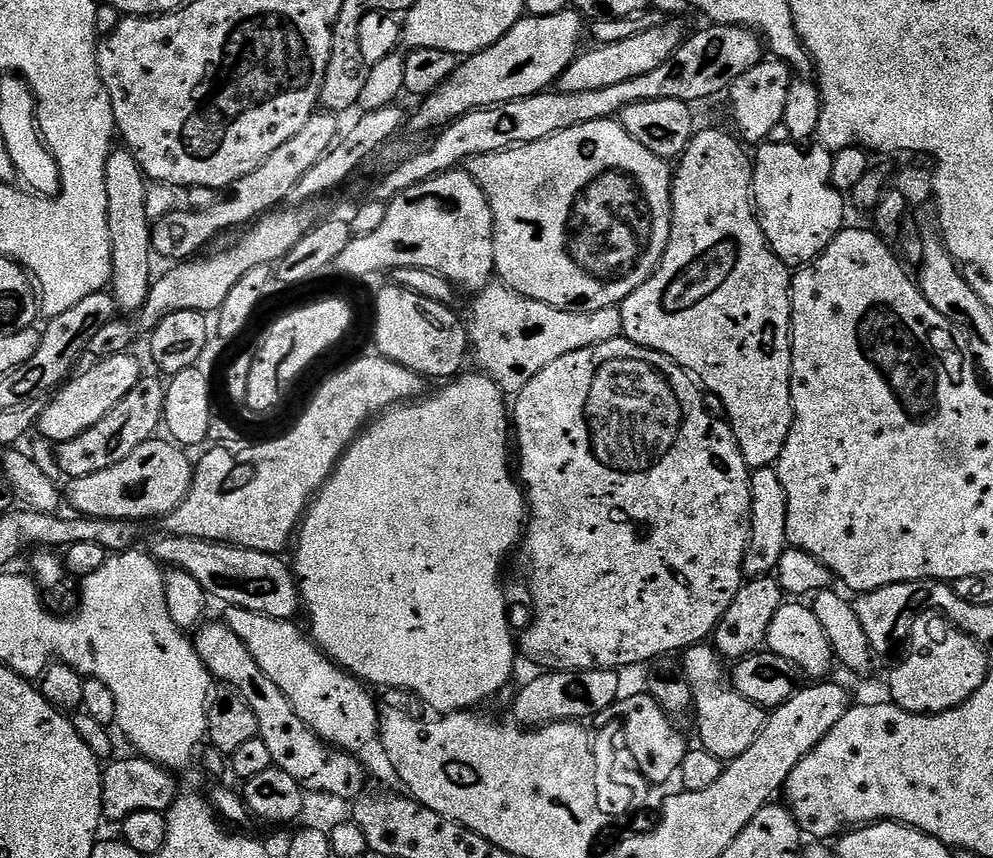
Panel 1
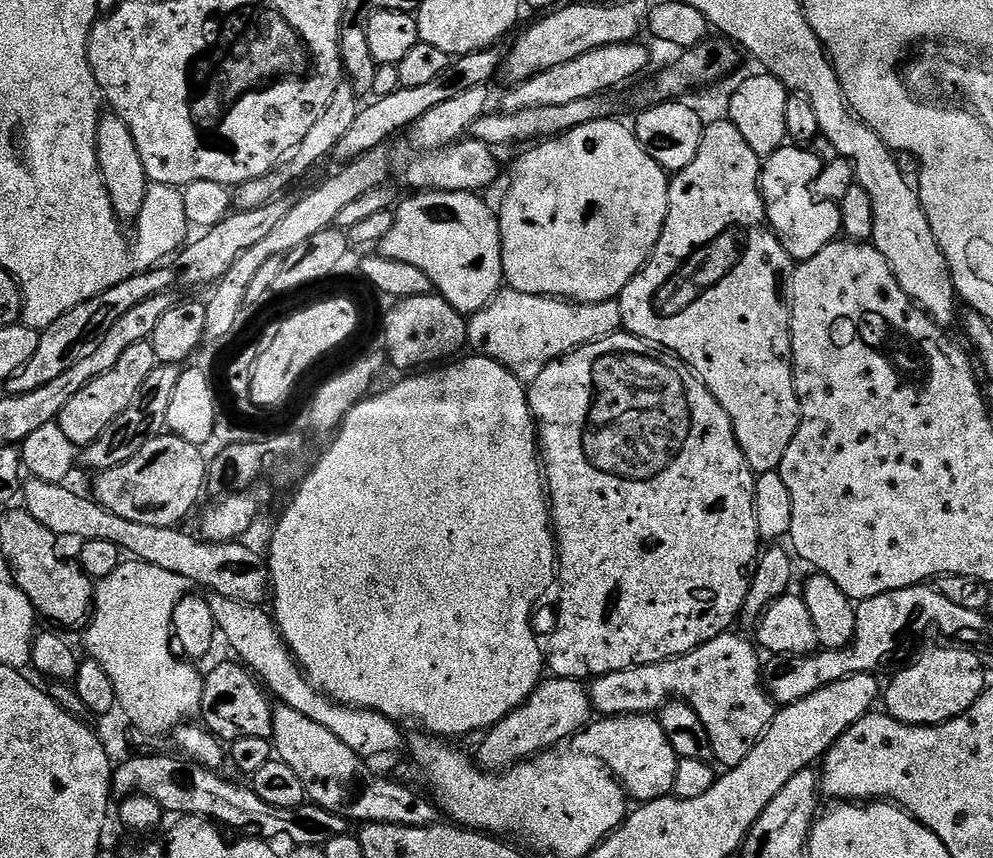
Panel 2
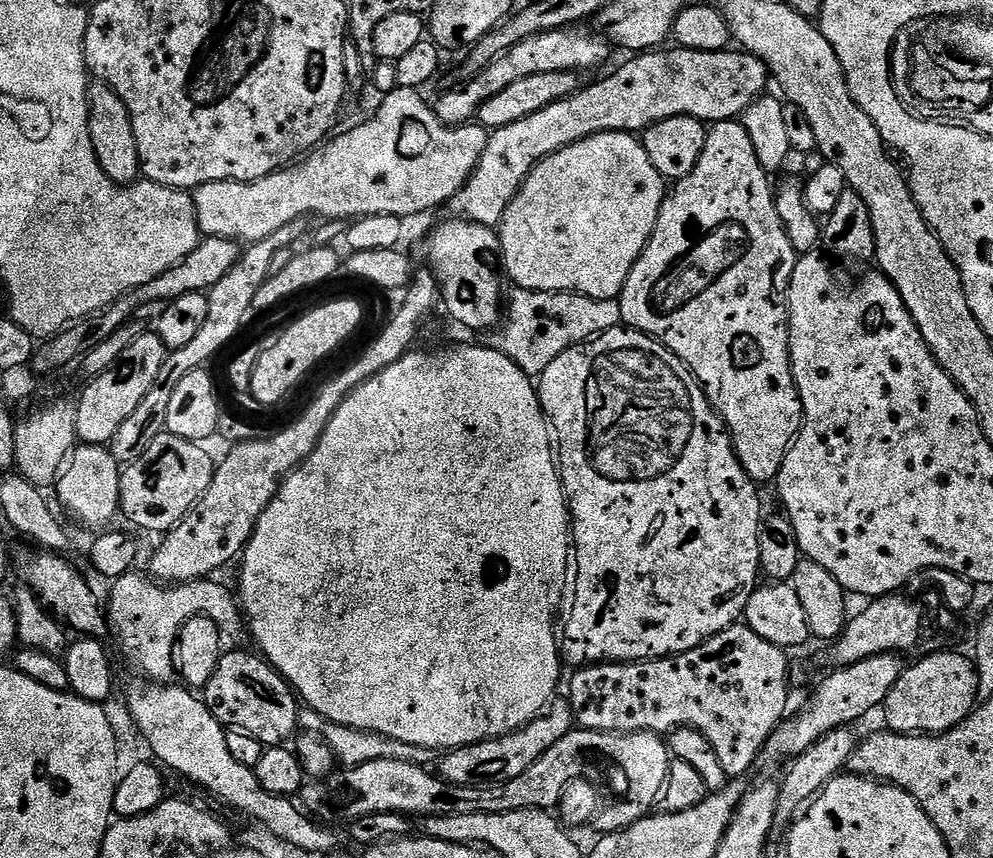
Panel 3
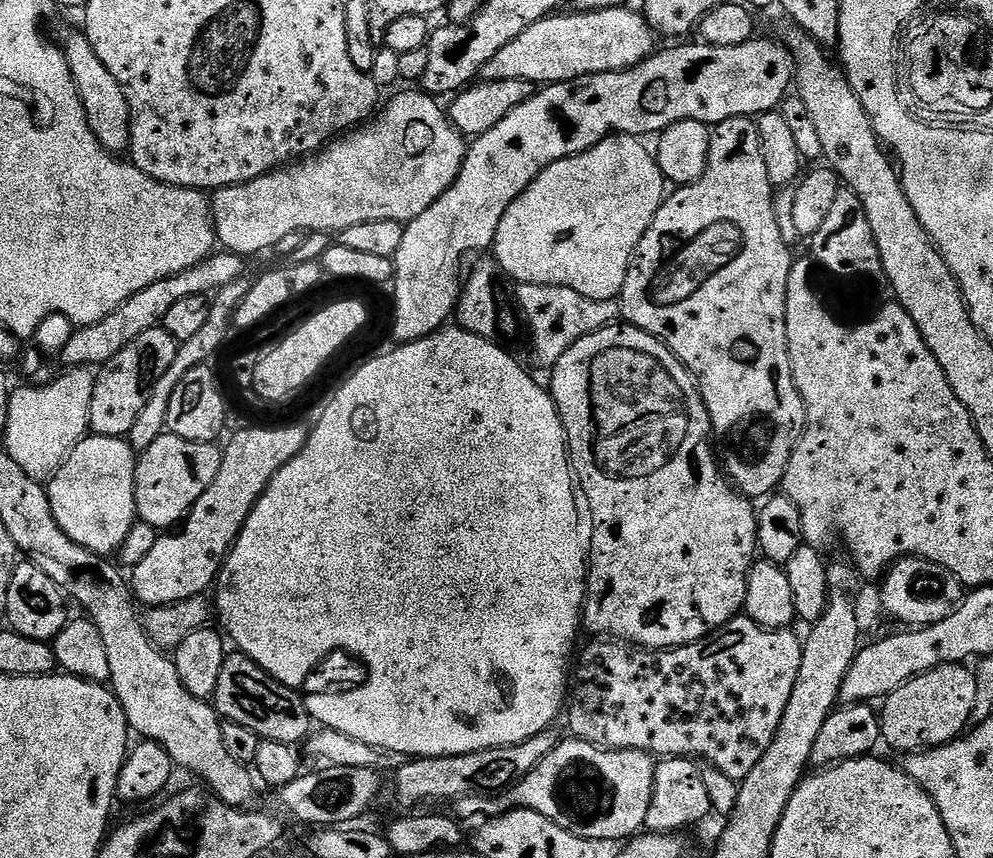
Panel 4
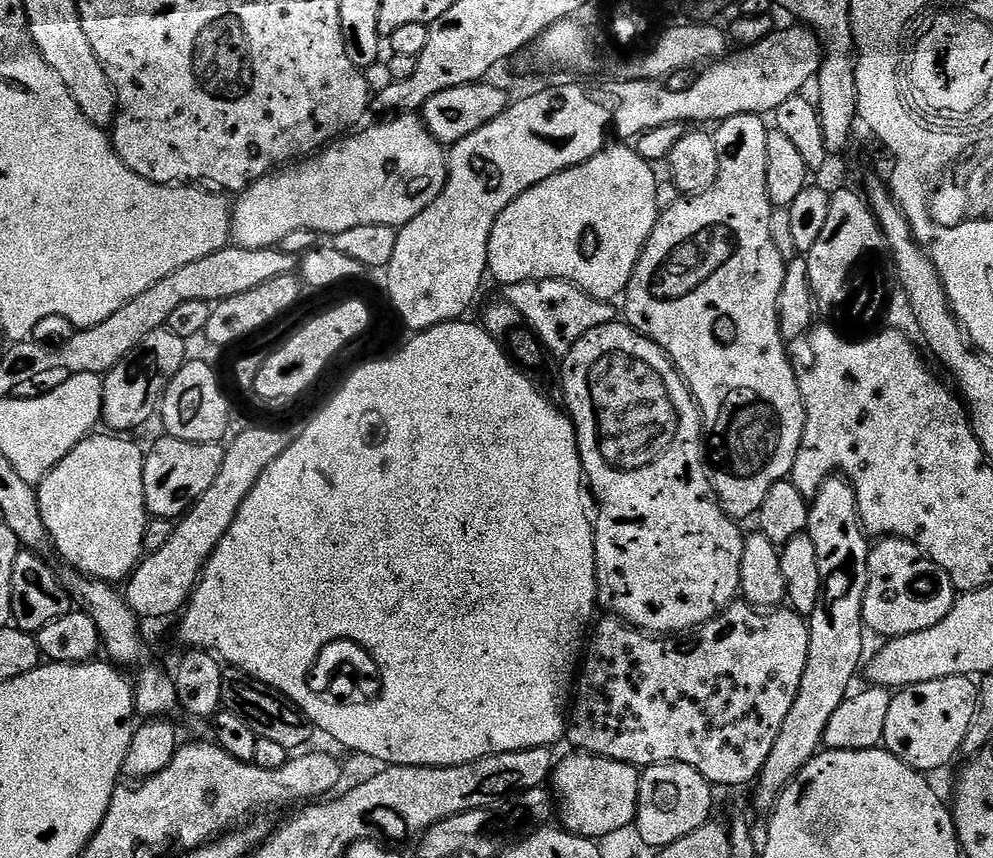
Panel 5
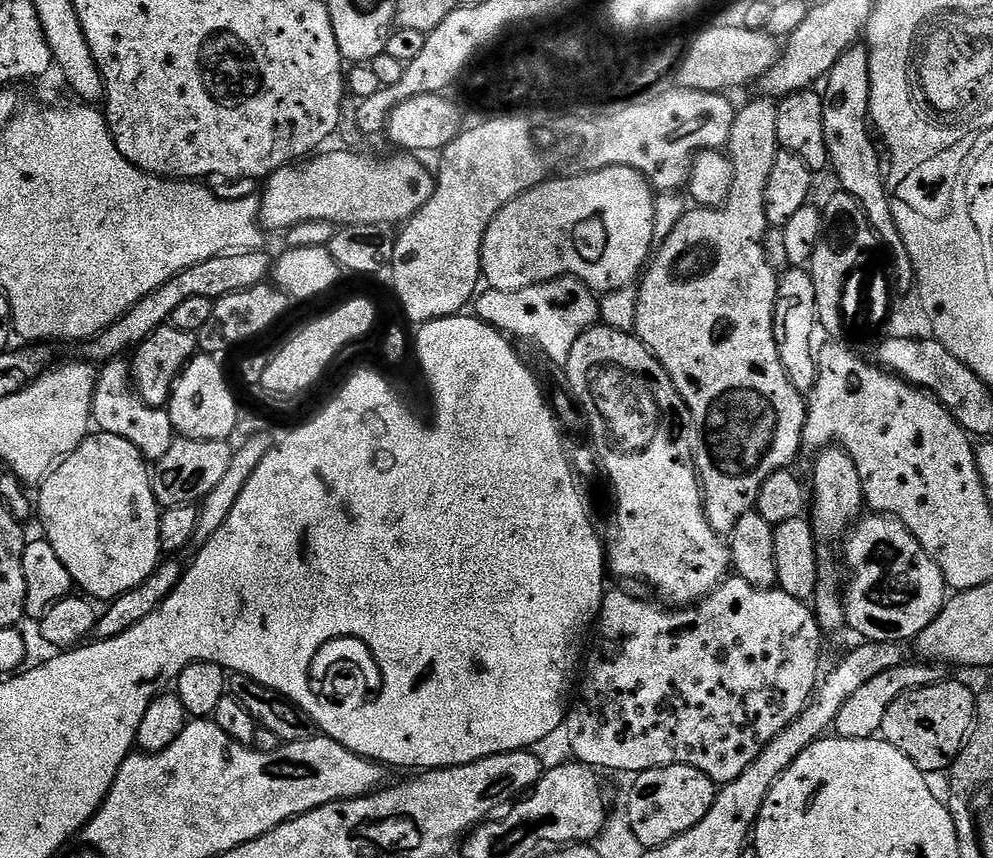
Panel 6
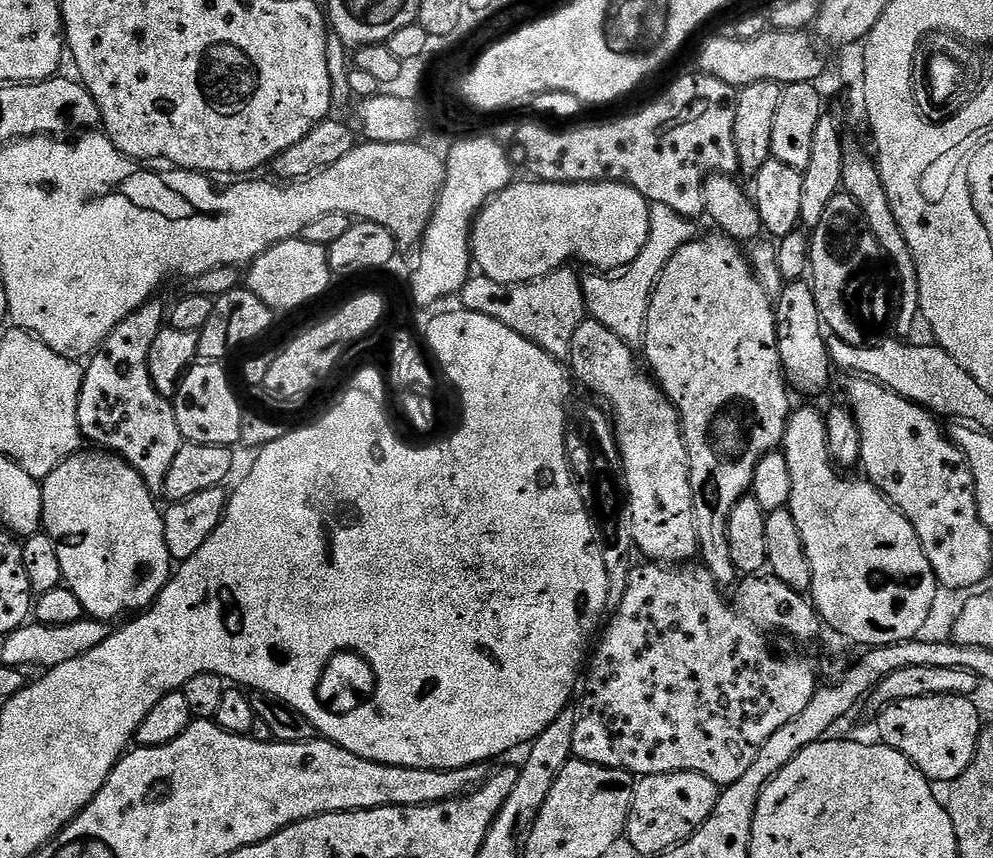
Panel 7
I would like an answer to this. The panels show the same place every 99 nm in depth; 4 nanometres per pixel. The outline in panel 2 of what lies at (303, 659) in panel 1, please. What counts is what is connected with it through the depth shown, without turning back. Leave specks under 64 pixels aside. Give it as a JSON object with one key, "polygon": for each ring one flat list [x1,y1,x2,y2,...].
{"polygon":[[213,595,207,597,207,602,210,610,214,610,214,622,223,639,224,636,228,639,229,646,241,656,237,657,279,703,298,710,298,714,306,714,306,718,318,722,318,726,326,726,334,738,342,738,342,742,362,758,384,756,405,747,406,736,400,733,401,725,397,721,365,708,349,708,314,687,300,665,292,659,292,652,281,638,275,619,269,613,267,616,263,607]]}

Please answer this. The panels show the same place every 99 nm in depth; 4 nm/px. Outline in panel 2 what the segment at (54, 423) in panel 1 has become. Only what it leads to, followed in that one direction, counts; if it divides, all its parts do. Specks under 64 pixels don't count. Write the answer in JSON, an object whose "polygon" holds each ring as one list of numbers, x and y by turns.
{"polygon":[[151,343,130,346,130,350,126,350,126,354,118,358,117,364,106,370,106,374,98,374,94,382,86,382,86,386,82,386,82,390,78,390,78,394,74,394,74,398,70,398,66,406,62,406,58,421,62,434,66,434,66,438,70,438,77,449,83,450,87,444,100,437,102,430,106,430,106,426,110,426,110,422,114,422,114,418,118,418,118,414,122,414,122,410,130,406,130,402,139,398,142,382,150,378,156,366,156,355]]}

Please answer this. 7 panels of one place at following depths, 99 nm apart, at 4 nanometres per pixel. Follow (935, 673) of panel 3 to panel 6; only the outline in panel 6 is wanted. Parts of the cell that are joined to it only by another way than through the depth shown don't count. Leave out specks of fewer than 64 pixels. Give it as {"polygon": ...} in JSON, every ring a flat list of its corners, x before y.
{"polygon":[[945,679,938,684,926,688,916,688,912,692,904,692,886,710,886,718,882,718,880,732,883,739,889,742,918,770,926,774,951,769,952,762,964,747,976,718,977,697,964,684,956,680]]}

